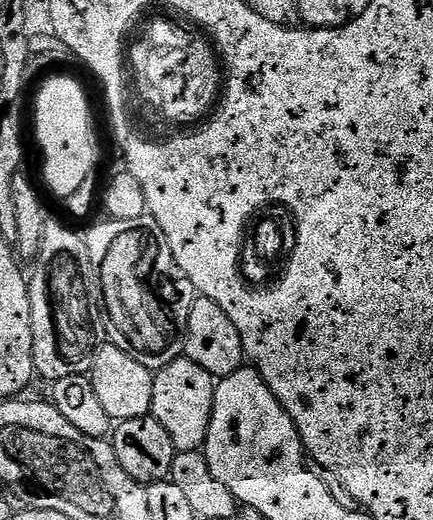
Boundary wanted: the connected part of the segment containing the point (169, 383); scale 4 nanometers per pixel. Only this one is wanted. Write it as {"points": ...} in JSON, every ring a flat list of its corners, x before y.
{"points":[[183,356,155,371,152,379,151,417,156,418,162,428,166,428,177,451,196,452,203,447,210,428,216,384,217,379,206,372,206,368]]}

